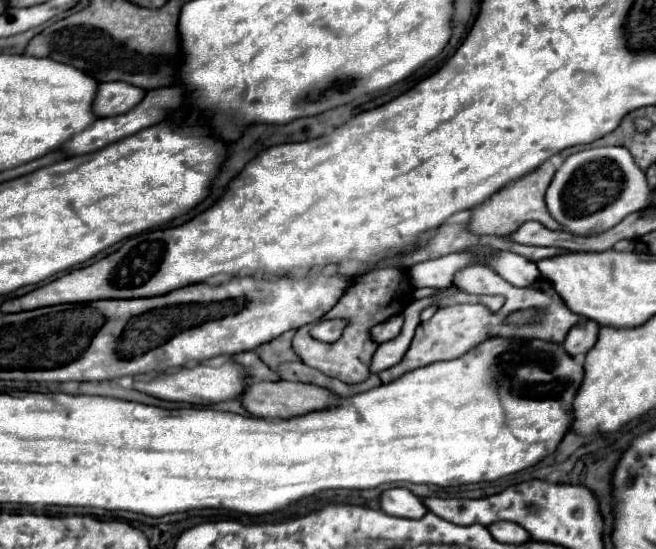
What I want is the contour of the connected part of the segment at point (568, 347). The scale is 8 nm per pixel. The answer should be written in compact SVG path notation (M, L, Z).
M581 319L569 333L567 333L567 339L563 341L563 347L565 351L571 355L571 357L583 357L597 341L597 335L599 335L599 325L595 321L589 321L589 319Z

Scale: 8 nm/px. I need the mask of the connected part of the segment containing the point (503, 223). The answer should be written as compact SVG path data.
M545 161L541 167L527 173L525 177L521 177L521 181L515 181L513 185L507 185L501 191L497 191L495 195L491 195L489 201L485 201L483 205L479 205L471 211L467 231L475 233L475 235L505 236L515 232L525 221L539 221L539 223L547 225L547 229L557 229L557 231L563 229L555 223L555 219L551 219L551 215L543 203L543 195L551 183L553 173L555 173L555 167L551 165L551 161Z

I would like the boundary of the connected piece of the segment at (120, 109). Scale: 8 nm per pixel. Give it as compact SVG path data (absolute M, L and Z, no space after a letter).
M99 83L99 95L95 95L95 111L99 117L111 117L131 111L141 99L145 91L139 87L131 87L129 83Z

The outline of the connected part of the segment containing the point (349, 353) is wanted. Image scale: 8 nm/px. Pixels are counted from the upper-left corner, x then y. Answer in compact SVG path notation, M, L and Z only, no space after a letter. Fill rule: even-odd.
M385 267L385 269L371 271L363 277L359 277L357 283L351 289L347 289L347 293L341 297L341 301L325 317L325 319L329 319L329 317L349 319L349 325L347 325L343 337L335 343L321 343L309 335L311 325L305 325L297 331L297 335L293 339L293 349L301 357L301 361L307 363L309 367L315 367L315 369L327 373L329 377L341 379L345 383L361 383L369 377L371 355L377 349L377 343L373 343L369 329L373 325L401 313L403 303L409 303L409 295L411 295L411 283L409 283L405 271L401 271L397 267Z

